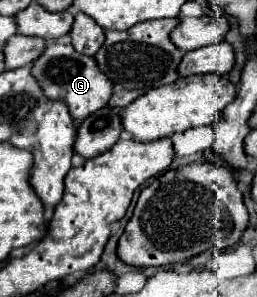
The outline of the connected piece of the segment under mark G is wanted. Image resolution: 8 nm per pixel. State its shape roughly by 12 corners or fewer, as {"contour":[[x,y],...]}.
{"contour":[[72,44],[46,46],[32,74],[76,122],[106,106],[112,82]]}

